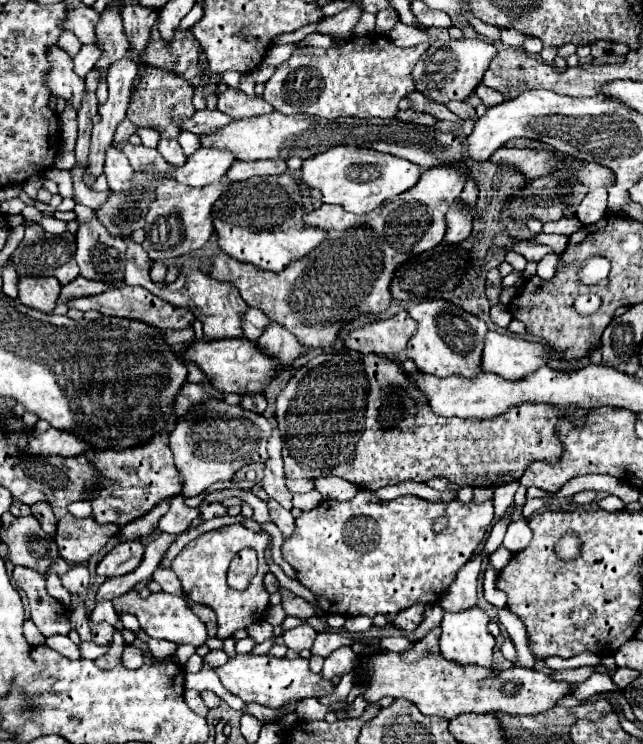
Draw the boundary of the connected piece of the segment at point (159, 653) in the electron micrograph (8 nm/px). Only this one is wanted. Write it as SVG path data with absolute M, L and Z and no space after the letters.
M140 629L137 637L142 641L146 642L151 654L154 658L172 658L175 655L177 644L173 642L168 642L168 644L162 643L161 640L150 638L143 629Z

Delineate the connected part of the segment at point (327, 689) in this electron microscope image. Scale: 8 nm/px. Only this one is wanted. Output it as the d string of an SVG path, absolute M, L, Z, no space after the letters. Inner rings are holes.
M236 654L228 658L226 664L214 668L218 674L222 686L232 692L234 696L242 698L244 702L256 702L268 708L280 708L282 704L296 700L296 698L320 698L326 694L332 694L334 684L330 680L324 680L320 674L312 674L308 668L308 660L288 660L288 658L276 658L270 654Z

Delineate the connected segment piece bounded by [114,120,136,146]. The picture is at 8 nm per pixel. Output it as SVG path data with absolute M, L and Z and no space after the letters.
M124 120L120 126L118 126L118 130L116 130L116 136L114 136L114 146L118 146L120 142L124 142L128 136L132 136L136 132L136 126L134 124L130 124L128 120Z

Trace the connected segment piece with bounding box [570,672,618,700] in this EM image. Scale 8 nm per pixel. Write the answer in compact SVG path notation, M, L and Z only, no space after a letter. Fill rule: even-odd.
M594 672L588 680L584 680L580 684L574 684L574 690L572 690L570 696L578 698L578 700L586 700L588 696L592 696L596 692L610 692L610 690L618 690L618 686L614 686L610 676Z

